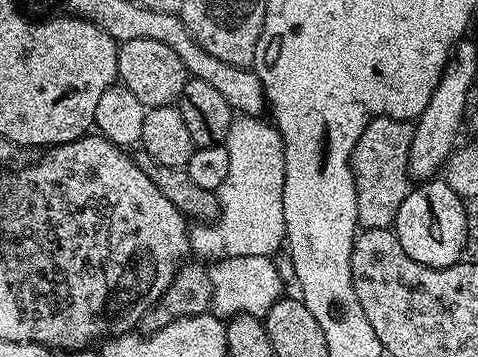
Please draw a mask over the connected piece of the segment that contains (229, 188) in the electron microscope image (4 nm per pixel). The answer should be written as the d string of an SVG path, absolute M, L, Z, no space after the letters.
M235 117L225 140L229 153L229 174L221 181L219 190L219 216L214 223L196 222L187 232L187 245L200 260L216 261L223 258L244 256L274 256L278 247L284 246L285 213L283 212L283 186L285 185L285 153L283 139L270 122L262 123L259 117Z

